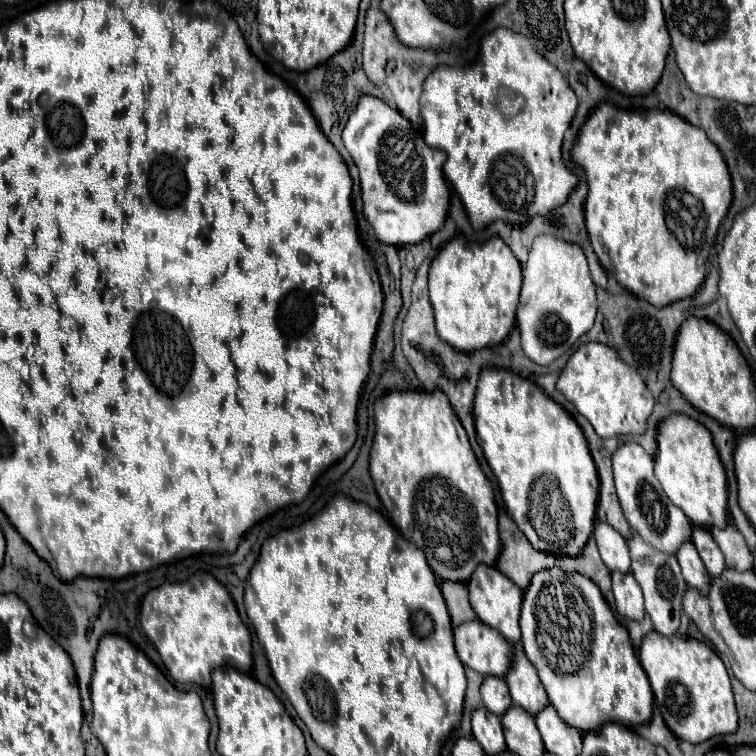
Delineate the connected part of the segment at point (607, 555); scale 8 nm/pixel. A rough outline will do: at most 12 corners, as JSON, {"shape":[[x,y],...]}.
{"shape":[[598,521],[594,537],[610,571],[630,571],[624,537]]}

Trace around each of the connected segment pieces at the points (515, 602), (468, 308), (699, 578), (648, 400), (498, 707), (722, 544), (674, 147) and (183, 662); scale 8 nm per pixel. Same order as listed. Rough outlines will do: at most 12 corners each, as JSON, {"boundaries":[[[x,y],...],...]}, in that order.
{"boundaries":[[[496,567],[468,581],[482,623],[520,641],[522,589]],[[492,237],[448,241],[430,267],[438,335],[458,351],[516,325],[522,269]],[[684,543],[678,563],[688,587],[708,595],[712,581],[696,547]],[[584,343],[558,391],[604,439],[642,435],[654,395],[604,343]],[[486,677],[482,701],[494,715],[512,707],[502,677]],[[734,523],[710,533],[726,567],[750,571],[754,557]],[[602,103],[572,149],[602,267],[692,297],[728,165],[672,111]],[[210,573],[164,583],[140,623],[178,683],[252,671],[250,633]]]}

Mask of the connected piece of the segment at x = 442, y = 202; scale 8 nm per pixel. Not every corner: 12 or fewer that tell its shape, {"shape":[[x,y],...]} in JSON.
{"shape":[[364,95],[342,131],[384,245],[444,225],[444,151]]}

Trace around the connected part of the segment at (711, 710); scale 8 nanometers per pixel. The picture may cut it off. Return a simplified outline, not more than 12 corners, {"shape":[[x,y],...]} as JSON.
{"shape":[[650,631],[640,663],[668,729],[702,743],[734,733],[722,659]]}

